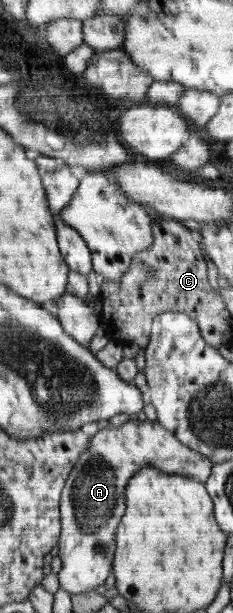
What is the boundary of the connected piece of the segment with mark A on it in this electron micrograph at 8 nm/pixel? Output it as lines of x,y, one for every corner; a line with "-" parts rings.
145,418
141,420
128,420
118,427
109,425
107,428
99,429
98,433
89,439
89,448
86,449
86,452
82,452
82,456
78,458
78,463
74,464
74,473
70,472
70,481
66,481
66,493
62,493
62,537
60,542
58,542
58,556
62,560
62,568
60,572
57,573
58,583
60,584
59,589
67,591
72,596
76,593
84,593
84,591
89,591
90,589
94,589
94,587
102,586
102,583
106,581
106,577
108,577
110,571
112,571
112,557
115,556
117,549
116,529
118,529
118,525
120,525
119,519
124,515
124,511
126,511
126,496
124,496
126,485
128,485
128,481
134,477
134,473
137,473
140,469
144,469
144,467
154,467
154,469
158,469
158,471
162,471
162,473
170,473
170,475
192,477
194,480
205,484
212,472
213,462
211,462
206,455
189,449
188,446
180,442
166,429
165,426
160,425
158,420
154,420
153,422

